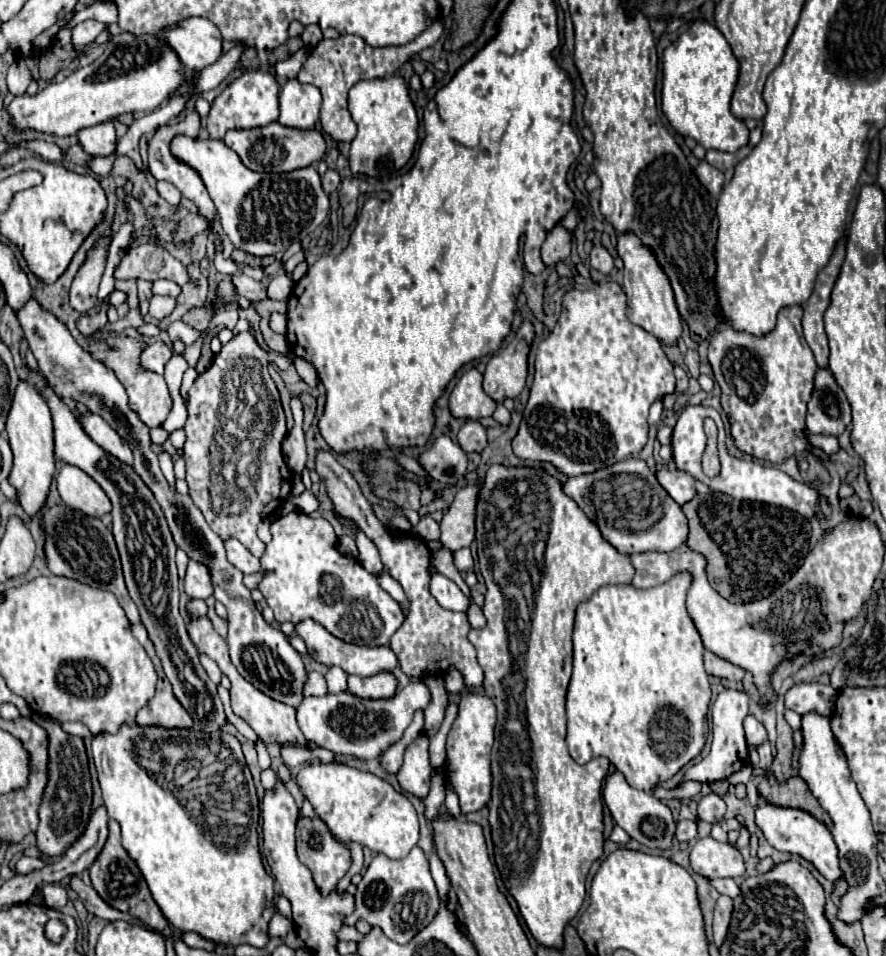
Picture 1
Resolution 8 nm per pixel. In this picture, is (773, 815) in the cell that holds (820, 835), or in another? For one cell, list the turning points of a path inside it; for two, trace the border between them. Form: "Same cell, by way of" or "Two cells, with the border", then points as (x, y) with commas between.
Same cell, by way of (807, 834), (790, 832), (783, 824)

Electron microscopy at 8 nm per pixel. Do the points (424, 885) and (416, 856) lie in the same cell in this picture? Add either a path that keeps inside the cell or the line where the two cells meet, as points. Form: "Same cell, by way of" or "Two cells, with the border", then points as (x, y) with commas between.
Same cell, by way of (422, 871)

